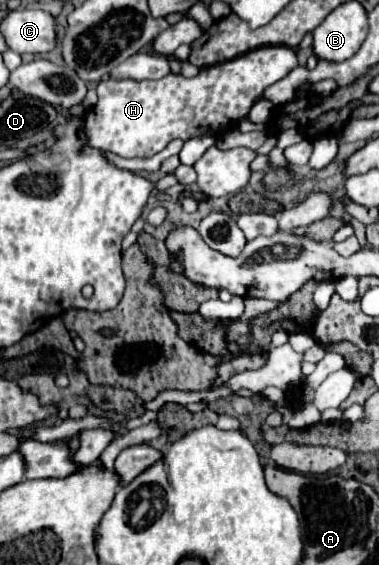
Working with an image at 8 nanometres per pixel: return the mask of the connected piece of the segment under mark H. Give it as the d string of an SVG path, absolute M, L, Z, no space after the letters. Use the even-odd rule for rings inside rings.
M275 45L259 47L233 61L205 67L193 79L169 73L159 81L101 81L97 85L99 101L83 117L87 143L91 147L111 147L111 153L119 157L153 157L175 137L219 135L229 129L229 123L249 113L265 87L281 81L295 67L295 51Z

